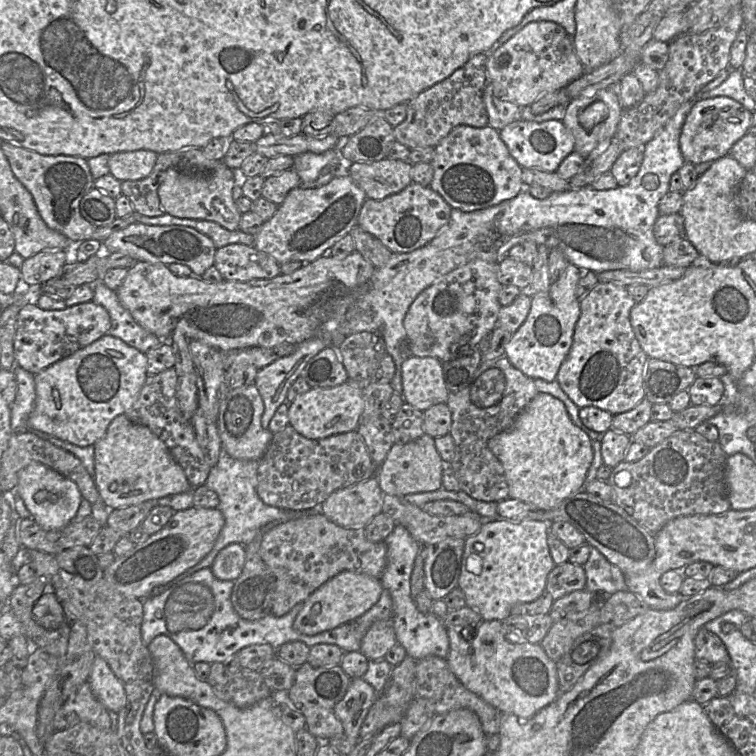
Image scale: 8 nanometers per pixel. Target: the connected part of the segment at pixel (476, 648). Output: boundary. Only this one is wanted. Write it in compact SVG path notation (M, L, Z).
M499 620L482 621L471 640L462 636L460 626L447 627L449 653L445 658L450 670L471 692L492 705L501 713L513 714L527 719L553 703L559 695L557 663L551 660L542 646L522 640L517 634L507 634L503 622Z

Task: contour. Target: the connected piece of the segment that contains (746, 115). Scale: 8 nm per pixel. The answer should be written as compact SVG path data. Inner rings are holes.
M730 97L698 99L687 114L680 133L679 147L685 161L692 164L713 162L727 155L732 146L749 133L751 119L752 112Z

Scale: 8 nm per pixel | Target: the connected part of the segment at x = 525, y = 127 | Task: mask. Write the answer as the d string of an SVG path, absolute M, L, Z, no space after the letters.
M520 119L501 129L499 135L511 156L523 169L556 172L562 160L574 150L572 135L560 120L534 122Z

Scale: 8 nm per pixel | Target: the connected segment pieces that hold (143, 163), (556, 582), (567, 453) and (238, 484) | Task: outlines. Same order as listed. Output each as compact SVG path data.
M135 150L111 154L110 173L120 182L146 178L153 170L158 154L150 150Z
M568 561L555 565L549 573L546 592L555 601L573 592L586 589L586 581L584 566Z
M538 393L509 429L488 441L488 447L503 465L509 498L541 510L551 510L584 490L586 474L593 461L590 437L571 421L564 404L546 393Z
M221 448L218 462L211 468L204 485L217 493L220 500L217 508L222 512L225 519L225 524L211 551L195 566L189 568L187 571L176 577L173 581L165 585L170 586L200 569L211 567L218 553L231 543L240 543L246 546L267 523L283 523L288 521L286 520L286 512L292 509L282 509L267 505L258 496L258 466L259 460L235 459L231 457L223 448Z

